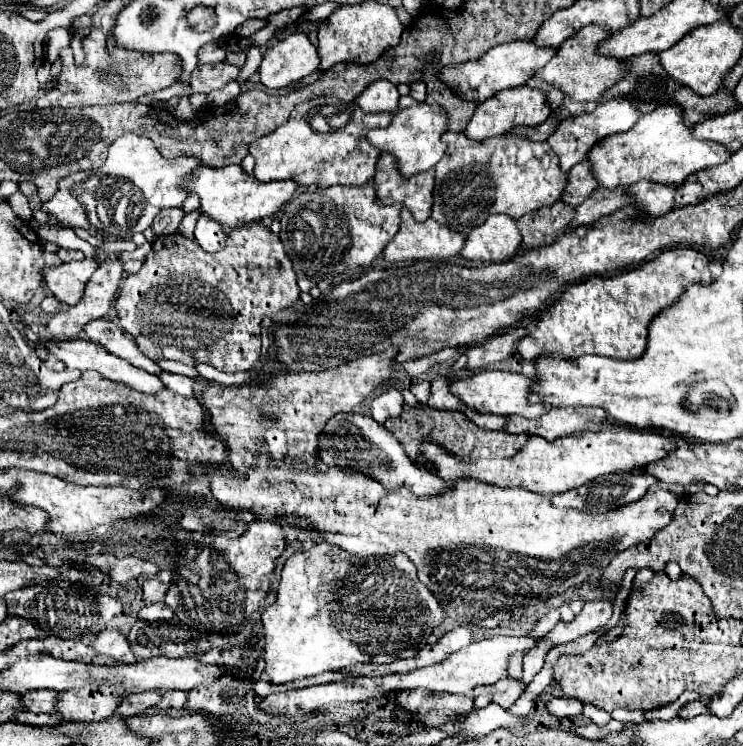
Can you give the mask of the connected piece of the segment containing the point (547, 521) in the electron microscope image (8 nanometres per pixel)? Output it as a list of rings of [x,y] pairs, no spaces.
[[[263,419],[262,423],[266,429],[263,439],[269,447],[269,453],[275,457],[275,465],[269,465],[265,471],[251,469],[249,475],[242,478],[230,478],[214,470],[209,472],[210,489],[219,503],[228,509],[255,509],[259,519],[275,519],[283,513],[301,515],[307,519],[313,539],[329,541],[357,557],[403,551],[417,567],[419,581],[437,597],[443,611],[453,621],[467,627],[493,629],[501,621],[511,619],[513,613],[523,611],[527,601],[539,597],[557,597],[563,595],[571,585],[587,581],[593,573],[607,567],[617,551],[649,541],[657,531],[667,527],[673,521],[675,507],[681,499],[681,495],[655,483],[651,489],[647,489],[643,499],[631,505],[623,505],[605,515],[587,515],[573,509],[555,509],[547,497],[521,487],[503,489],[489,483],[479,483],[475,479],[455,481],[449,493],[419,499],[409,489],[389,493],[371,477],[341,467],[331,467],[331,471],[325,473],[283,471],[277,465],[279,459],[287,455],[285,432],[273,426],[268,419]]]

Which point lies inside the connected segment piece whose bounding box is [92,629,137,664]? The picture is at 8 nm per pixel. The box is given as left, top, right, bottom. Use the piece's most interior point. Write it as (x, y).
(111, 643)

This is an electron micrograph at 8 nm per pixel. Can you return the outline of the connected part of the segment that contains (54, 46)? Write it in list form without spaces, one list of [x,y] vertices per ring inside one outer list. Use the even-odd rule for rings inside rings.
[[[59,27],[59,29],[49,31],[49,35],[47,35],[45,40],[46,60],[53,64],[56,61],[55,55],[57,55],[63,47],[69,47],[71,39],[73,39],[73,33],[69,31],[69,27]]]

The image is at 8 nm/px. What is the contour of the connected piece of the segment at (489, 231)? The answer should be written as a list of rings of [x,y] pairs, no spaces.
[[[491,215],[467,235],[461,257],[477,263],[507,261],[517,253],[519,245],[521,235],[515,221],[507,215]]]

